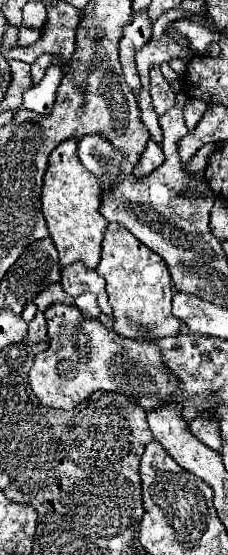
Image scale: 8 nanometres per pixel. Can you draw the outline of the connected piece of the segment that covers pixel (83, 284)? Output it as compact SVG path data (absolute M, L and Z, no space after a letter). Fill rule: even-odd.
M71 264L67 268L63 268L61 272L61 284L63 284L63 290L77 298L81 296L83 292L93 292L97 296L97 304L101 308L101 312L113 320L113 314L111 314L111 306L107 302L107 292L105 292L105 280L99 278L99 274L95 270L89 270L85 268L83 264Z

